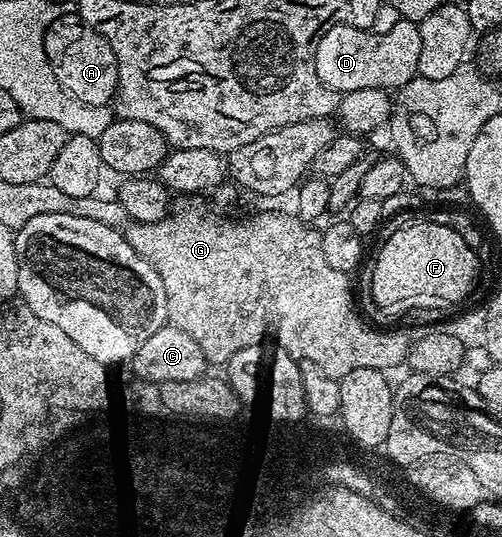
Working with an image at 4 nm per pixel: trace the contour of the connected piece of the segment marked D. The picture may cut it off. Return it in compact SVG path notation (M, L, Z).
M398 18L386 32L334 25L322 34L314 50L314 67L324 85L337 94L360 90L399 90L416 75L420 32L413 19Z

